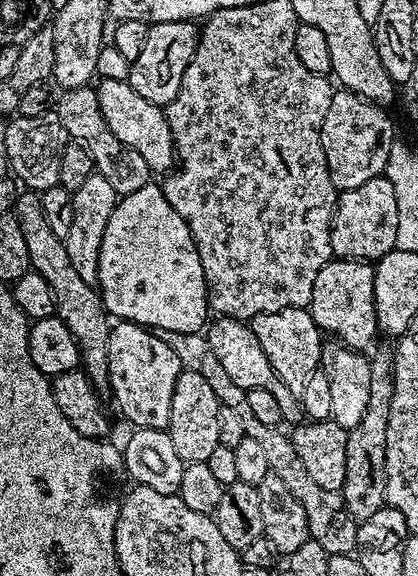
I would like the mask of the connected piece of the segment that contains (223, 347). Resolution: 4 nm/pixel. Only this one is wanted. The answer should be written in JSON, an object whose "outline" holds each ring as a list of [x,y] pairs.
{"outline":[[[220,316],[215,320],[216,323],[213,321],[207,327],[206,337],[210,348],[214,348],[214,356],[218,356],[218,364],[222,364],[226,376],[230,376],[230,380],[234,380],[234,384],[238,384],[238,388],[243,390],[270,392],[270,396],[278,400],[278,408],[282,408],[285,419],[293,418],[291,421],[296,424],[305,421],[306,415],[303,406],[300,405],[299,397],[292,394],[290,388],[282,384],[282,380],[278,380],[278,372],[274,372],[270,360],[266,360],[266,352],[262,352],[262,344],[258,344],[258,336],[254,336],[251,325],[238,318]]]}

